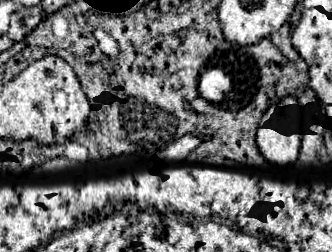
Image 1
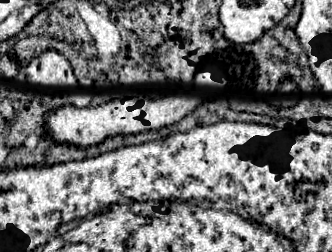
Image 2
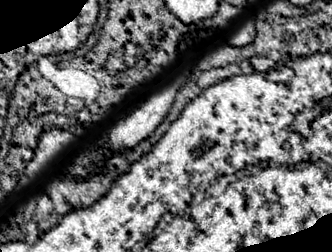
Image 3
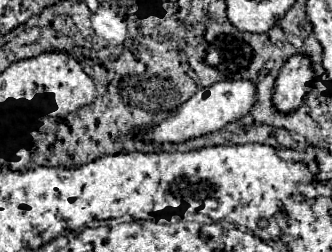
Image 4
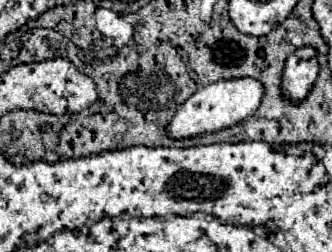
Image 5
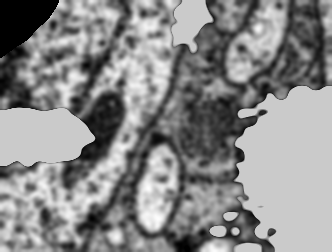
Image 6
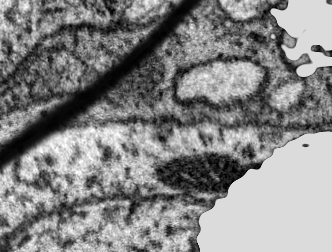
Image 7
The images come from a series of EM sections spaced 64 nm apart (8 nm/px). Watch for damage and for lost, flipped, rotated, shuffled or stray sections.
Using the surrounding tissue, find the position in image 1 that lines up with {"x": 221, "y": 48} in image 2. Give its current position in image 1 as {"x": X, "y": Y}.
{"x": 225, "y": 51}

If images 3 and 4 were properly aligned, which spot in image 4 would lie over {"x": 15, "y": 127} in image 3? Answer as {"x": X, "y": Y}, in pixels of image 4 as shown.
{"x": 31, "y": 27}

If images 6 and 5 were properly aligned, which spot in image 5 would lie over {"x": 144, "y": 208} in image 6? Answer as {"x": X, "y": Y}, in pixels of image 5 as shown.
{"x": 248, "y": 105}

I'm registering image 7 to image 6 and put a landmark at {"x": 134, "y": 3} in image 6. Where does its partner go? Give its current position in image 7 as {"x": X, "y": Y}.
{"x": 65, "y": 202}

